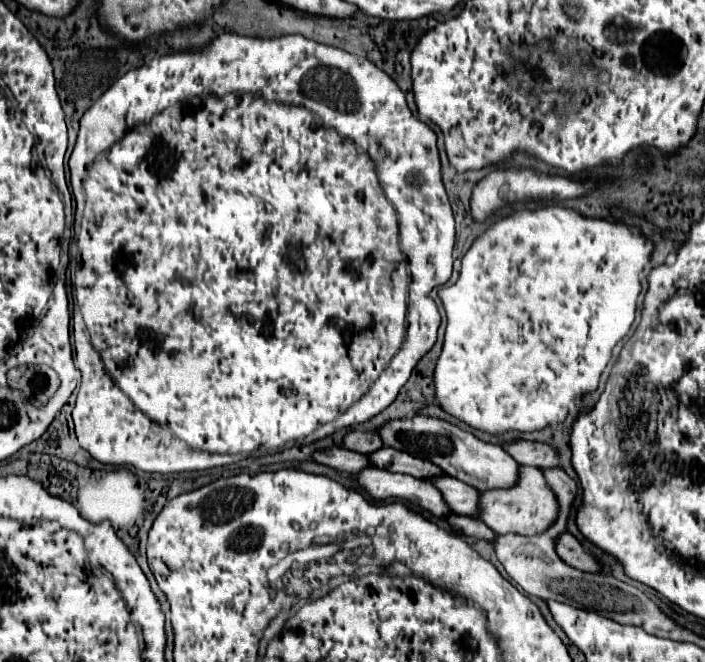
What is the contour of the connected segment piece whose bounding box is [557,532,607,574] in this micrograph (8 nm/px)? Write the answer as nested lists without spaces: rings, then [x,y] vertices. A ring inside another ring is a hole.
[[[565,532],[559,540],[557,540],[557,554],[573,568],[579,568],[583,572],[599,572],[599,574],[605,574],[607,570],[601,566],[601,562],[593,556],[593,554],[587,554],[585,548],[579,544],[579,540]]]

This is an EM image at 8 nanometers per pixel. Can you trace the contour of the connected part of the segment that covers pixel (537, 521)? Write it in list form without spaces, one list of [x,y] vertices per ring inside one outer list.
[[[521,466],[521,484],[509,490],[493,490],[481,492],[481,520],[493,528],[497,534],[519,534],[519,536],[535,536],[551,528],[559,516],[559,502],[547,484],[543,472],[539,468],[523,468]]]

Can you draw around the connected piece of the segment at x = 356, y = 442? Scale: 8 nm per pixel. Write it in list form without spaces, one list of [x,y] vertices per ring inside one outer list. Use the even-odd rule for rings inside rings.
[[[353,430],[345,436],[343,440],[343,446],[345,448],[353,448],[355,452],[365,452],[365,454],[371,454],[371,452],[377,452],[381,446],[383,446],[383,440],[377,432],[361,432],[361,430]]]

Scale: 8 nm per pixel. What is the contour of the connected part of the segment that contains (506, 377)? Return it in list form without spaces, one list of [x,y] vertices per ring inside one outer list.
[[[545,206],[537,210],[515,210],[513,214],[493,222],[481,236],[477,236],[471,244],[471,248],[465,252],[461,260],[461,274],[459,280],[439,290],[439,298],[443,302],[443,308],[447,312],[447,330],[445,330],[445,342],[441,356],[437,358],[435,372],[433,372],[433,384],[435,384],[435,402],[441,410],[455,416],[457,420],[469,424],[475,430],[481,430],[485,434],[503,434],[503,432],[537,432],[551,424],[561,424],[569,416],[571,408],[583,408],[581,400],[589,398],[597,386],[599,378],[605,372],[605,366],[611,360],[613,348],[623,340],[623,336],[629,332],[635,310],[637,310],[637,298],[641,292],[641,272],[647,266],[647,262],[653,256],[653,242],[637,228],[629,226],[619,220],[605,220],[605,218],[587,218],[581,216],[575,210],[563,208],[563,206]]]

